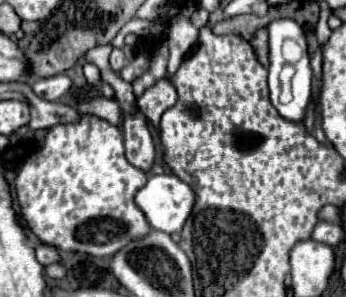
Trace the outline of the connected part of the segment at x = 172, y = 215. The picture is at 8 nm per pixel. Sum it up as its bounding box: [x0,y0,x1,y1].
[135,174,195,234]

